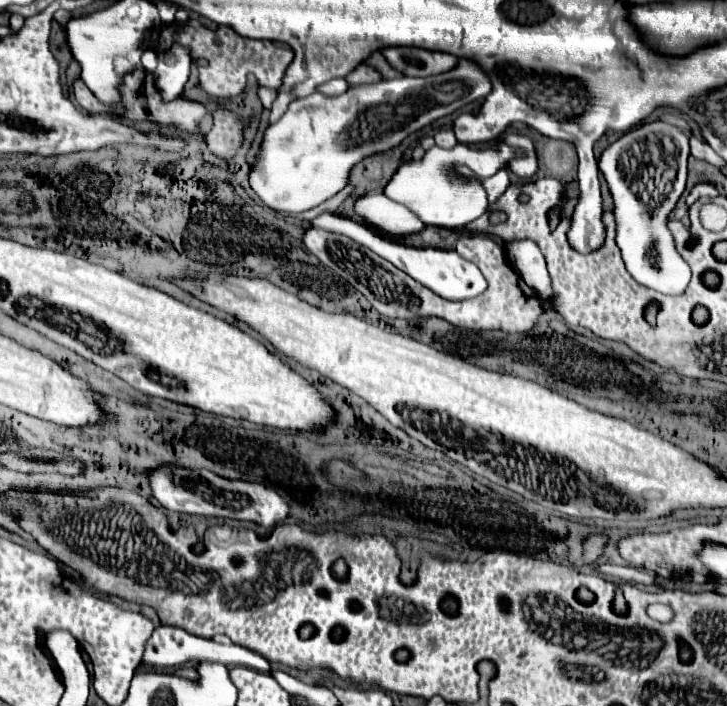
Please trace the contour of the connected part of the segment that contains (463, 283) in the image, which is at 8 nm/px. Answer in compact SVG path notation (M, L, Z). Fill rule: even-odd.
M385 237L391 247L385 249L373 249L379 257L391 261L397 269L405 271L407 275L411 275L415 281L419 281L421 285L429 287L431 291L435 291L437 295L451 299L451 301L463 301L463 299L471 299L481 295L487 289L487 281L483 277L483 273L479 271L479 267L467 259L463 259L457 251L445 251L445 249L435 249L435 247L411 247L405 245L399 239L391 239ZM445 255L445 257L441 257Z

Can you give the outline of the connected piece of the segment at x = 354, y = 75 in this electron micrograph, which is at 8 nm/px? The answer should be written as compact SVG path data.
M363 63L363 65L357 65L357 67L345 77L345 81L349 83L349 87L361 87L361 85L371 85L371 83L383 81L383 75L381 75L377 69L373 69L373 67L369 67L367 63Z

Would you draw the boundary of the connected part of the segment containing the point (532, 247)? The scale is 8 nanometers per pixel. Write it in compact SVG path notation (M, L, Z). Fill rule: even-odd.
M525 239L525 241L513 241L513 243L509 243L509 245L505 245L505 249L507 249L511 265L519 273L519 277L531 289L535 289L535 293L541 299L551 297L549 273L547 273L545 259L543 259L543 253L539 251L539 247L533 241Z

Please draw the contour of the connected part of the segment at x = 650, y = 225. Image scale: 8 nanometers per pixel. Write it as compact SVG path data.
M645 123L609 145L599 159L599 169L615 201L615 241L627 271L631 271L637 283L665 295L681 295L691 279L691 269L675 251L673 237L665 225L669 211L685 189L687 157L689 137L683 129L669 123Z

